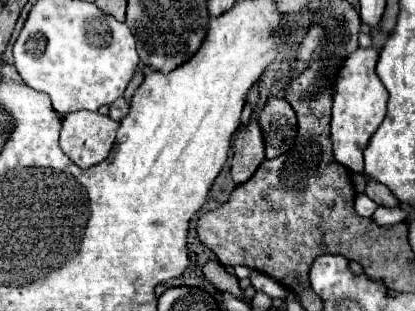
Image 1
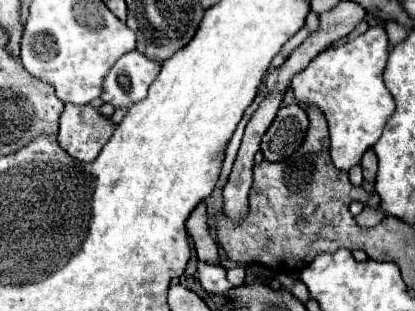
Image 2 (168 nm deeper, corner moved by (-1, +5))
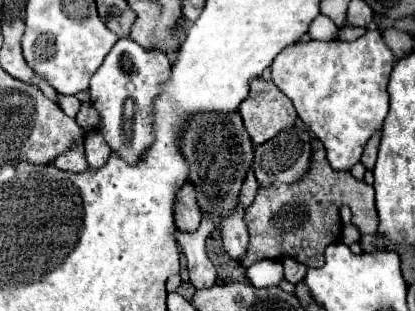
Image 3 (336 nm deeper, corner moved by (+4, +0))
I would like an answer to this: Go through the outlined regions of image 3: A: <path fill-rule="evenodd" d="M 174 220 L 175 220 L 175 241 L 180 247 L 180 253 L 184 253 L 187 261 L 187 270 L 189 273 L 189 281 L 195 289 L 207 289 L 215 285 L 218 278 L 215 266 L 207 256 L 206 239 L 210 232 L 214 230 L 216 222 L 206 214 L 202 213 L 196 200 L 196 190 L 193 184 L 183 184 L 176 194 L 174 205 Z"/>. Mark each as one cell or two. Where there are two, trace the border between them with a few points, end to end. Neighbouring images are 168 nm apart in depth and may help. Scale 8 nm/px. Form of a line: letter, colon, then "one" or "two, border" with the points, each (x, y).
A: two, border (202, 213), (199, 225), (192, 231), (176, 229)

